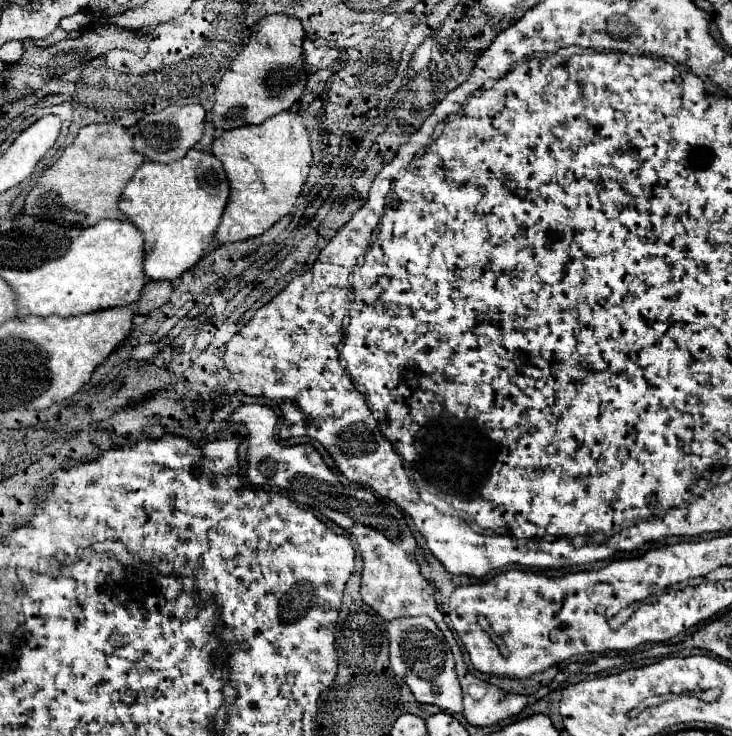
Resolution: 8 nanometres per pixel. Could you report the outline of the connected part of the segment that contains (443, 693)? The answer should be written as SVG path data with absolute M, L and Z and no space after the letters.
M414 616L388 622L388 634L390 634L392 670L406 680L416 700L422 704L434 704L448 714L460 714L462 690L456 678L450 646L440 628L428 616Z

